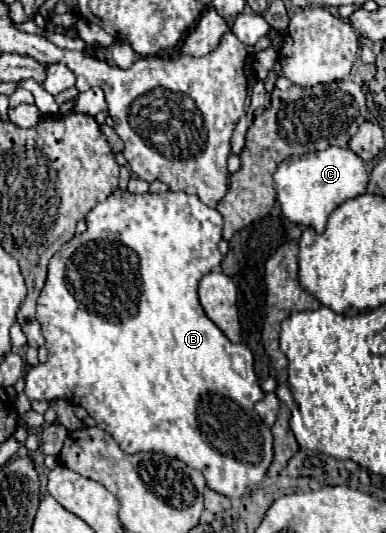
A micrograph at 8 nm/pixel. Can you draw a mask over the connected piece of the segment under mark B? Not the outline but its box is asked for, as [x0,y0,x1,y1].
[25,189,273,499]

